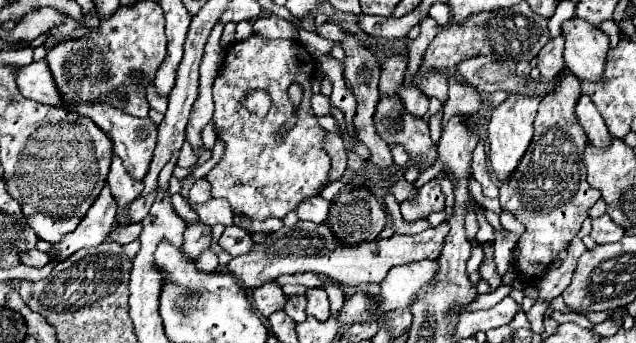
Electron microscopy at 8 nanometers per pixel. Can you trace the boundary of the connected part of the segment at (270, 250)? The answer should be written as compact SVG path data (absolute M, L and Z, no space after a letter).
M298 222L292 228L282 228L274 234L268 234L264 244L256 244L254 250L248 254L236 256L228 262L228 272L238 278L244 290L252 292L254 288L260 288L260 284L272 282L282 274L294 274L294 272L316 272L326 274L332 280L338 280L348 286L366 284L366 282L382 282L390 268L400 264L410 264L418 260L436 260L442 252L444 238L448 234L448 224L442 222L436 228L424 230L420 234L394 234L388 240L376 238L372 242L364 242L360 246L344 246L334 238L330 228L326 224L310 224L310 222Z

